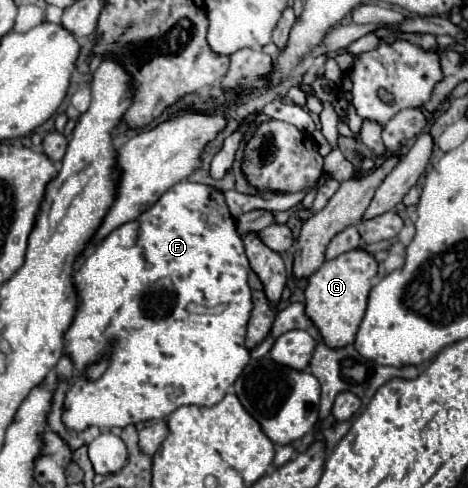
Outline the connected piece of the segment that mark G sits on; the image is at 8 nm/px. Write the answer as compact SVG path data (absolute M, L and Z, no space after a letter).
M354 248L350 252L344 252L342 256L324 262L322 268L318 268L310 278L308 286L304 290L306 294L306 314L322 334L324 342L330 348L342 348L346 344L354 342L356 330L362 322L368 294L372 288L372 278L378 274L378 262L376 258L362 250Z

